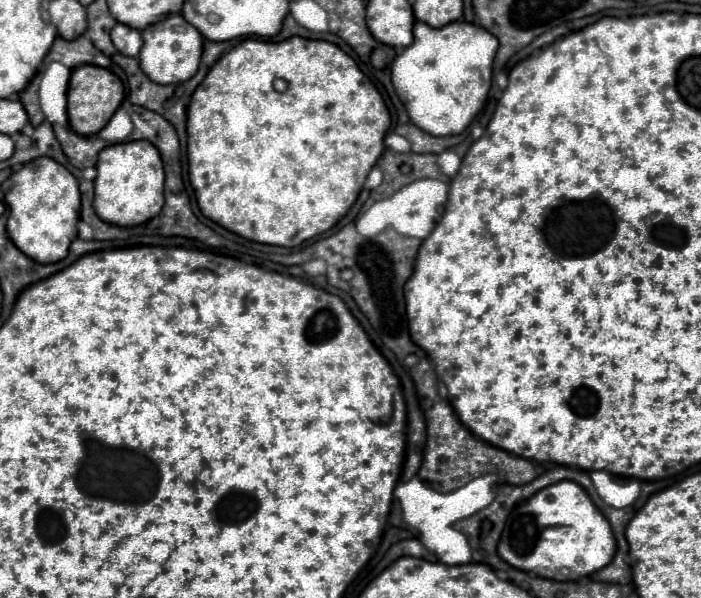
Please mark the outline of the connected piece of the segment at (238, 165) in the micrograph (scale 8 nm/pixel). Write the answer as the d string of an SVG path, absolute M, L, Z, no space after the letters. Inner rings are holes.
M290 37L286 41L274 43L274 41L260 41L260 39L244 39L234 49L224 53L218 63L208 71L204 81L196 87L190 107L188 107L188 177L196 193L196 201L200 211L212 219L214 223L226 227L228 231L256 241L256 243L268 243L268 245L280 245L280 247L296 247L306 239L312 239L330 227L336 225L340 217L348 213L352 203L358 199L358 193L374 167L376 159L384 153L384 137L390 129L390 113L384 105L382 95L372 85L372 81L358 69L356 61L346 55L338 45L328 41L314 41L304 37ZM274 79L284 79L288 83L286 93L274 91L272 83Z

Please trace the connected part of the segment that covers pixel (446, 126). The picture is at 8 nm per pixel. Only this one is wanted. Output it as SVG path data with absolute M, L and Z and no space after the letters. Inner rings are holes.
M416 21L414 43L406 47L392 63L392 83L412 123L436 137L462 133L486 105L496 51L498 51L498 41L484 27L466 21L454 21L452 25L434 29L430 25L424 25L422 21Z

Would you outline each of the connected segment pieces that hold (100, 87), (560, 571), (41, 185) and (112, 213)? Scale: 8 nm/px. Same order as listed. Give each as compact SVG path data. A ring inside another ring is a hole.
M80 65L72 69L70 89L68 89L68 123L80 135L94 135L98 133L114 115L124 99L124 85L122 81L104 67L98 65Z
M560 481L544 487L510 513L498 555L512 567L532 571L554 581L576 581L612 561L616 539L608 519L592 503L590 495L574 481Z
M38 157L24 165L18 173L2 183L4 199L10 207L8 235L14 245L38 263L56 263L68 255L70 243L76 239L76 223L80 219L80 191L76 177L50 157Z
M128 141L116 143L100 151L98 155L98 177L94 179L94 209L100 219L120 227L132 227L146 223L148 219L156 217L164 205L164 169L158 149L150 141Z

